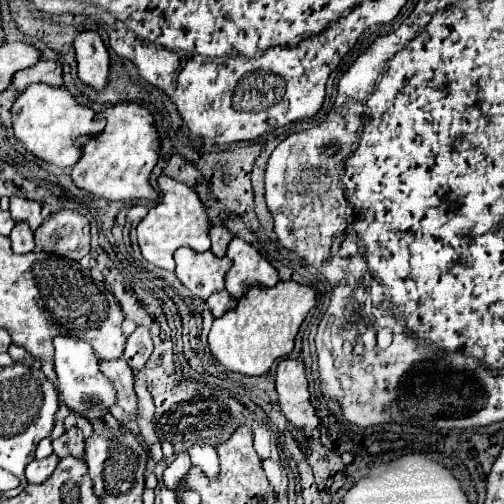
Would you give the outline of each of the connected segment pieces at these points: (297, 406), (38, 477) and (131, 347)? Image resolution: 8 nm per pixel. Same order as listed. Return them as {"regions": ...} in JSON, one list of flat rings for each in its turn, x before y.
{"regions":[[[282,359,276,369,276,391,282,413,308,437,320,425,320,417,310,403,308,379,302,359]],[[56,453,44,457,44,459,34,459,28,467,26,467,26,479,28,483,40,483,40,481,46,481,48,475,56,469,60,457]],[[136,327,136,331,126,341,126,349,122,357,128,361,128,365,134,371,140,371,146,365,150,353,152,353,150,331,146,327]]]}

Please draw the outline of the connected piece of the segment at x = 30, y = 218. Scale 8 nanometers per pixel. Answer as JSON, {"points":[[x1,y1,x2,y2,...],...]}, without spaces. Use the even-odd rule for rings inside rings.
{"points":[[10,197,10,213,14,221,26,221,30,225,30,229,38,229,38,225,42,223,42,215,40,215,40,203,38,201,30,201,24,197]]}

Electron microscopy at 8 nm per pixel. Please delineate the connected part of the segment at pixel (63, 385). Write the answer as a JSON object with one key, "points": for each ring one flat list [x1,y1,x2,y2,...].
{"points":[[56,335,54,337,54,365,58,373,58,391,62,401,72,409,76,417,88,417,88,419,102,419,104,413,110,411,112,405,116,405,116,393,112,393,112,383,100,373,98,369,98,357,94,355,92,347,80,339]]}

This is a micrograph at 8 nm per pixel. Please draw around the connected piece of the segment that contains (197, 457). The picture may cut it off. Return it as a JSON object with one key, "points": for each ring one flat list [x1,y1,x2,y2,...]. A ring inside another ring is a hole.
{"points":[[196,443,190,447,190,459,194,465,198,465,208,477,216,477,220,467,218,467,218,455,214,451,214,447,206,445,206,443]]}

